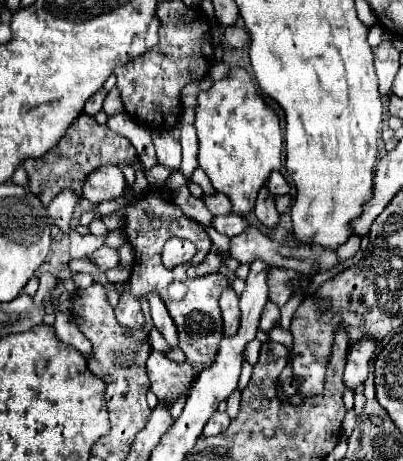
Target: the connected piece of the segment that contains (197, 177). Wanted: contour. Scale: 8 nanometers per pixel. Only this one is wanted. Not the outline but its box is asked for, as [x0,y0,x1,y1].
[191,168,215,194]

